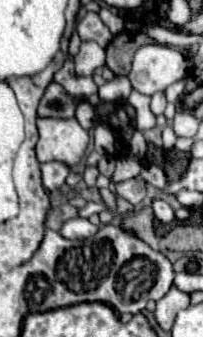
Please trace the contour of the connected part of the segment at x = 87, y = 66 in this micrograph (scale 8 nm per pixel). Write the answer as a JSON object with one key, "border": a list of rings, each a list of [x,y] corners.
{"border":[[[88,41],[80,45],[80,53],[74,57],[76,73],[78,75],[92,75],[98,67],[106,65],[106,53],[96,41]]]}

